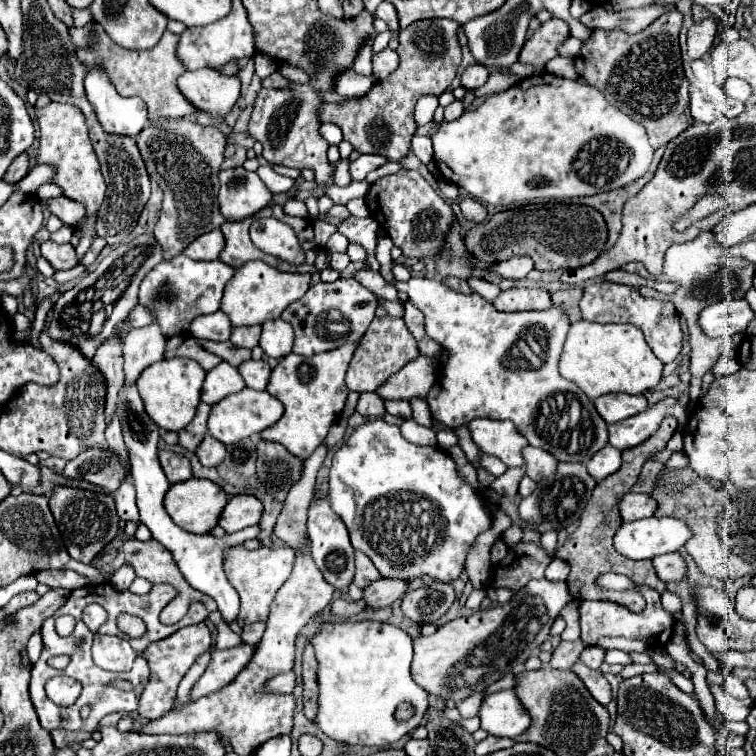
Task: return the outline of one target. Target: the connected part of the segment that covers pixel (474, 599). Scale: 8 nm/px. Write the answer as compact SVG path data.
M473 589L473 593L469 595L469 599L467 599L467 603L465 603L465 607L467 609L479 609L479 605L481 605L481 601L487 597L487 591L485 589Z

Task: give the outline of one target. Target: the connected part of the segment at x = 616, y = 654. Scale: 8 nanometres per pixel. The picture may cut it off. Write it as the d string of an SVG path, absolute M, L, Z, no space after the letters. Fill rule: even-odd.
M609 649L607 655L605 655L605 661L607 663L623 663L623 665L629 665L631 659L625 651L617 651L617 649Z

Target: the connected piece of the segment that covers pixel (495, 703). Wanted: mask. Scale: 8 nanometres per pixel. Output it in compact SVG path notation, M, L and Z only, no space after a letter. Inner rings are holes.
M515 689L489 693L481 701L479 717L481 717L481 729L485 729L489 735L511 737L511 739L521 735L531 723L531 717L517 699Z

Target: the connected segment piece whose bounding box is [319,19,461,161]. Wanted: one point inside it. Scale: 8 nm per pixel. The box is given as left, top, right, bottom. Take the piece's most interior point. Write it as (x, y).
(382, 122)

